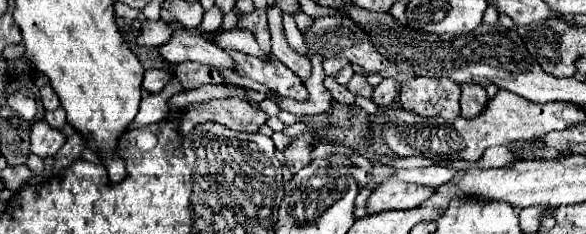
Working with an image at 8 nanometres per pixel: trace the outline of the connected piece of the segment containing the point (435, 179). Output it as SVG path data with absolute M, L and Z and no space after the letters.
M428 166L428 168L414 168L414 170L398 170L396 178L404 180L404 182L416 182L416 184L424 184L424 186L442 186L446 184L452 176L456 174L454 168L450 166Z

